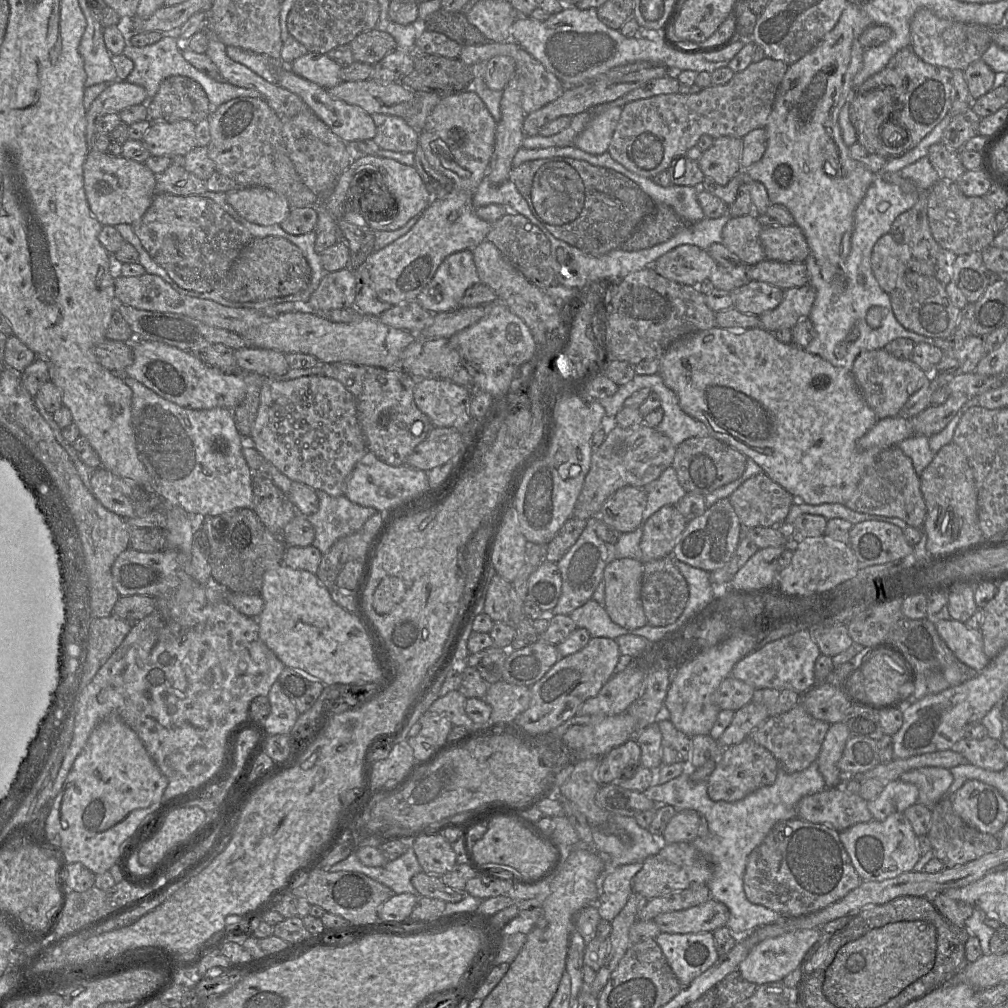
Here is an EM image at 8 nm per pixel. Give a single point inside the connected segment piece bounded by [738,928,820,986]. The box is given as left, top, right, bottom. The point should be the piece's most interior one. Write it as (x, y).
(771, 960)

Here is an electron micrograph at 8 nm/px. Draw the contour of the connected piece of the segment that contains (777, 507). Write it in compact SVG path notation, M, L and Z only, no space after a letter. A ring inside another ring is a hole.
M765 473L748 478L728 498L742 528L778 526L793 503L793 496Z

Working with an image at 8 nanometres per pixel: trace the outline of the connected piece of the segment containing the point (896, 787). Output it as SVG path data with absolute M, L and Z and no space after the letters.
M901 779L885 782L881 794L876 799L868 801L868 809L874 820L884 821L892 813L903 813L917 803L918 795L918 788L914 784Z

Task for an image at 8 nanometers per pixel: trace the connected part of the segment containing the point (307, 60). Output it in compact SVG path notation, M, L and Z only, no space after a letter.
M307 52L287 65L297 75L329 89L341 82L342 67L327 54Z

